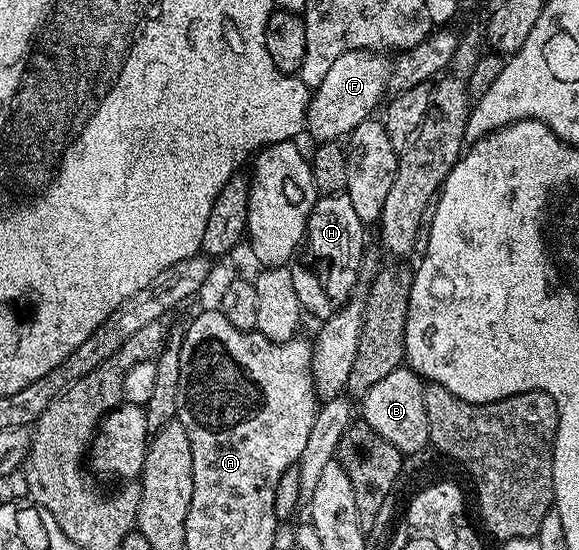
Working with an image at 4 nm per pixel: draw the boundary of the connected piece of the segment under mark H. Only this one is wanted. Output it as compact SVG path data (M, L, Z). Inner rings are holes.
M346 192L329 193L316 200L297 257L299 265L290 266L297 299L308 314L326 319L351 300L356 292L355 284L361 281L365 248L363 232L363 221L357 219L357 211L353 211L353 203L349 203Z

